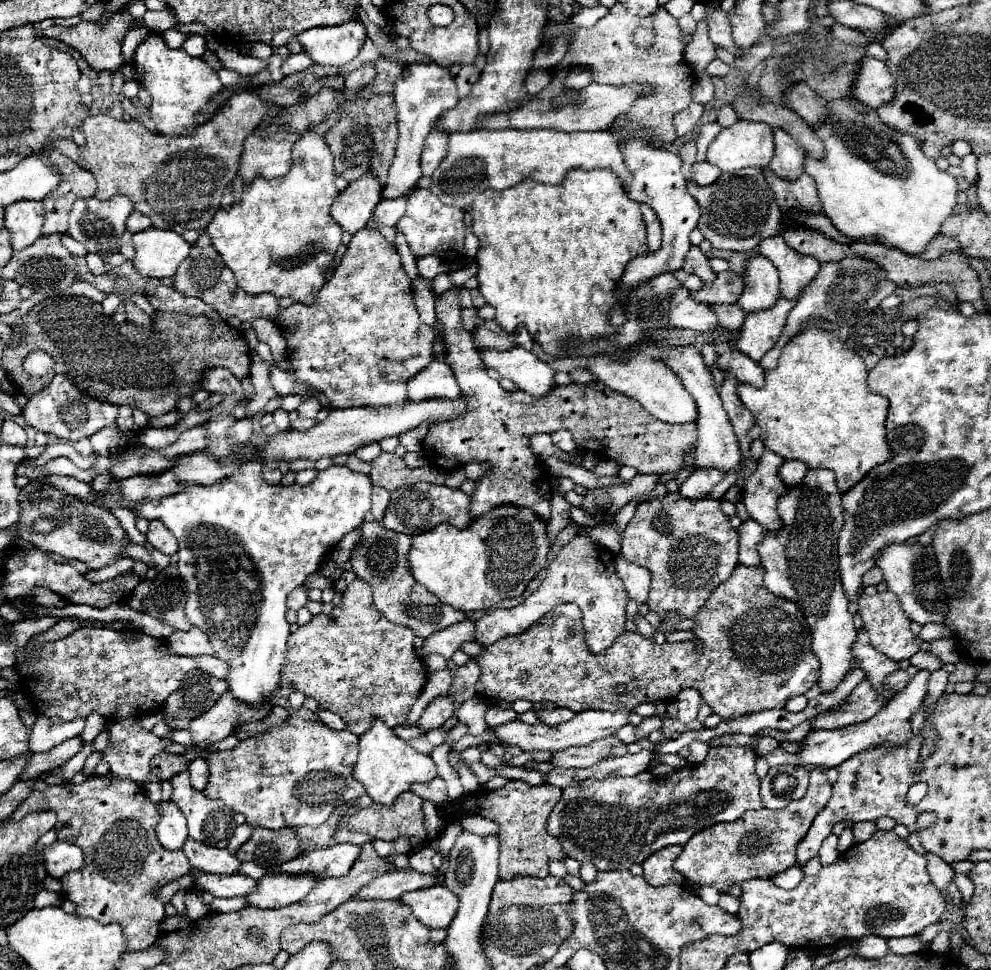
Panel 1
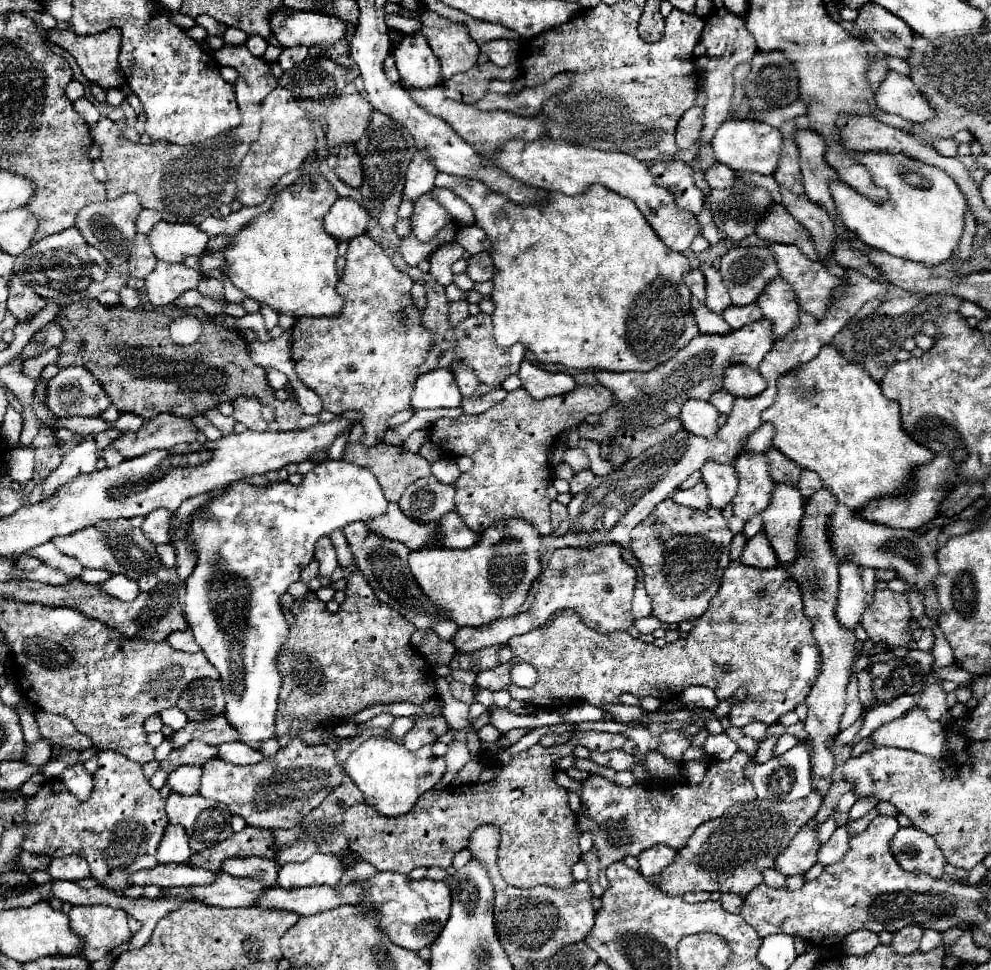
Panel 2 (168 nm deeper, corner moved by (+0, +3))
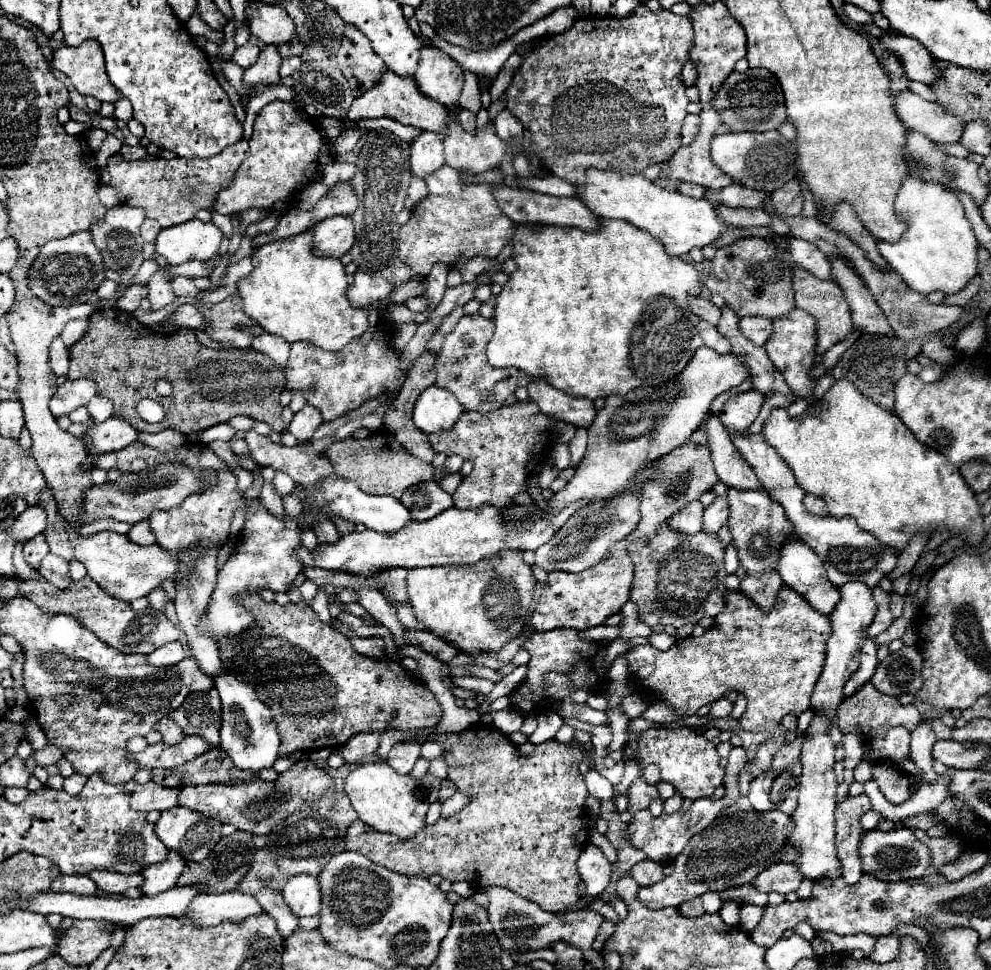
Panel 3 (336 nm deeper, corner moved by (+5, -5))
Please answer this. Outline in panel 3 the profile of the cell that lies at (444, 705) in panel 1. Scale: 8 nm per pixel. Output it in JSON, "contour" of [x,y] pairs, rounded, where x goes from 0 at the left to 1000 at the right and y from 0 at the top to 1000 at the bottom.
{"contour":[[[407,764],[407,766],[399,766],[397,772],[391,778],[391,787],[403,797],[403,799],[411,799],[419,785],[423,782],[423,766],[419,764]]]}

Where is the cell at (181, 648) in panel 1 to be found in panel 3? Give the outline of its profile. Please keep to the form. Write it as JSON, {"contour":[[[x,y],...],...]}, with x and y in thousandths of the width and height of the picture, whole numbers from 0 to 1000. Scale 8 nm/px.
{"contour":[[[181,661],[164,665],[164,667],[160,667],[160,669],[156,669],[154,673],[148,675],[148,684],[156,686],[156,688],[179,686],[185,679],[187,679],[187,669],[185,669],[185,665]]]}

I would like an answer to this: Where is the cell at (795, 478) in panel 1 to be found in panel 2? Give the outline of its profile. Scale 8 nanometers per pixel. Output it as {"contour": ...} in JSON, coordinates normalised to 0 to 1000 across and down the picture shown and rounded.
{"contour":[[[809,484],[807,486],[807,494],[805,494],[805,504],[809,508],[809,512],[817,512],[817,508],[821,508],[821,504],[829,502],[829,496],[827,492],[821,488],[821,486],[815,486],[815,484]]]}

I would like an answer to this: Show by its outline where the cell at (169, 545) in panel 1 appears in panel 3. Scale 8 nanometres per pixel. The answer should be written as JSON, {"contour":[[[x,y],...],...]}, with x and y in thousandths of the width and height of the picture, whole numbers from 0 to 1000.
{"contour":[[[140,537],[140,539],[132,541],[128,554],[130,554],[130,558],[134,558],[138,562],[152,562],[152,560],[156,560],[154,547],[150,545],[150,539],[148,537]]]}

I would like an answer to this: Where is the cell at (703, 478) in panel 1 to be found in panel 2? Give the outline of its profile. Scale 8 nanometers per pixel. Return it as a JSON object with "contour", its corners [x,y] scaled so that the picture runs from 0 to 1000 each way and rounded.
{"contour":[[[704,496],[698,504],[682,504],[678,514],[686,521],[692,521],[692,523],[700,523],[700,525],[712,525],[716,519],[714,519],[714,504],[712,504],[712,498],[710,496]]]}

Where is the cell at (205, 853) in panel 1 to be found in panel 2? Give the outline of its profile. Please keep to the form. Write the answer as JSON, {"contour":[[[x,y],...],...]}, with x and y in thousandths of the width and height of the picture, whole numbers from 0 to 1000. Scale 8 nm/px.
{"contour":[[[230,884],[222,898],[238,904],[264,904],[264,908],[279,912],[279,890],[268,884]]]}

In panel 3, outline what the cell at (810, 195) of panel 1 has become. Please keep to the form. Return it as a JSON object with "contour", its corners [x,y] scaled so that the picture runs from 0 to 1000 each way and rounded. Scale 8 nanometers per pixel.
{"contour":[[[837,265],[837,269],[841,273],[841,286],[843,286],[845,294],[851,298],[851,302],[859,314],[863,337],[873,345],[903,347],[903,341],[899,339],[893,323],[887,319],[887,314],[883,312],[879,302],[873,298],[869,286],[865,286],[861,281],[861,277],[857,277],[857,273],[853,273],[853,269],[845,269],[845,265]]]}

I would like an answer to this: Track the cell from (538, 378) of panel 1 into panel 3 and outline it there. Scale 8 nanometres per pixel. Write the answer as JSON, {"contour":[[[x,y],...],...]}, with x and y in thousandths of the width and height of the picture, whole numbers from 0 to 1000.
{"contour":[[[550,393],[534,395],[532,403],[534,403],[534,409],[544,418],[544,422],[550,428],[560,430],[560,432],[570,434],[570,436],[576,436],[580,440],[594,442],[600,428],[602,428],[598,413],[590,413],[586,409],[578,411],[572,405],[566,405],[564,401],[558,401]]]}

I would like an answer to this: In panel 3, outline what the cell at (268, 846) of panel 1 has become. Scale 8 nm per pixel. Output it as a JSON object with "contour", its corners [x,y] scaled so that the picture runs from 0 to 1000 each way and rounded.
{"contour":[[[237,857],[231,863],[223,863],[221,869],[211,877],[211,881],[203,890],[189,890],[185,900],[183,900],[183,904],[179,906],[179,912],[181,914],[199,912],[205,921],[227,921],[227,919],[233,919],[233,916],[237,916],[241,912],[243,904],[251,898],[251,892],[255,888],[255,879],[257,877],[249,875],[249,867],[241,865],[241,857]]]}

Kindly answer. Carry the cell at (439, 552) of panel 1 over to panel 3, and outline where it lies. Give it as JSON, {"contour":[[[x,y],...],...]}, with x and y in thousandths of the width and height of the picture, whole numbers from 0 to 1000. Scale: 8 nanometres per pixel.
{"contour":[[[506,568],[502,574],[493,578],[483,578],[473,585],[435,585],[435,587],[417,587],[411,591],[411,611],[413,622],[417,626],[419,638],[427,642],[427,646],[441,657],[459,665],[465,673],[481,675],[481,673],[502,673],[508,665],[526,655],[530,648],[530,638],[534,632],[534,624],[538,620],[538,589],[532,580],[528,580],[526,568]]]}

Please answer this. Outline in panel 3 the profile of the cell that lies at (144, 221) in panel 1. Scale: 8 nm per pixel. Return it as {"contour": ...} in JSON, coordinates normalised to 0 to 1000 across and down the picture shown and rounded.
{"contour":[[[146,226],[144,232],[142,232],[142,244],[144,244],[148,251],[156,251],[160,238],[162,238],[162,232],[160,232],[156,226]]]}

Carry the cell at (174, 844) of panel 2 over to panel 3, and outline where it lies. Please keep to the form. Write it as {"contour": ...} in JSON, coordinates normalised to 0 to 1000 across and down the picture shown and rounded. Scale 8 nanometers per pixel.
{"contour":[[[171,879],[171,888],[158,890],[158,892],[150,892],[142,902],[144,902],[144,910],[140,912],[144,923],[158,923],[164,921],[173,914],[177,914],[179,904],[183,902],[187,894],[187,888],[183,884],[179,884],[179,879]]]}

